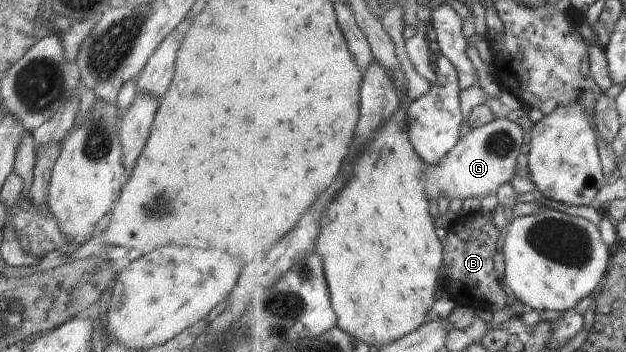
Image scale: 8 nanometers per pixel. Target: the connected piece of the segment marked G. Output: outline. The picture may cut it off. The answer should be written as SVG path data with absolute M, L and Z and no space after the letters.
M497 117L492 123L472 128L440 165L428 164L430 199L447 195L450 199L486 199L496 195L504 185L512 184L518 173L518 161L529 141L527 131L516 121Z

